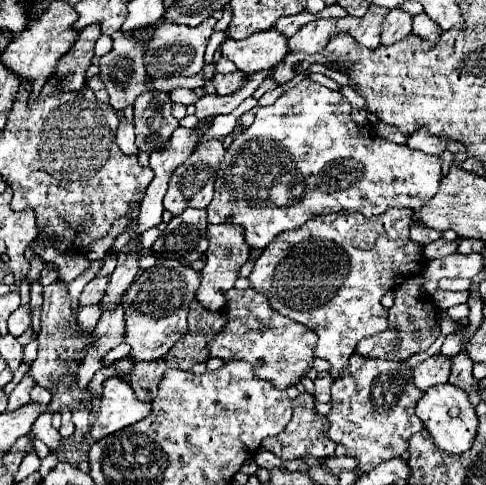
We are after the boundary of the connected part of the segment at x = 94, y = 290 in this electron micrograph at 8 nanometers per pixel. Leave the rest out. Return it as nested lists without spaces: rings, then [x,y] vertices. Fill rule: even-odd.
[[[96,277],[96,279],[92,279],[92,281],[84,287],[84,291],[82,291],[82,295],[80,295],[80,305],[86,307],[86,305],[100,303],[100,299],[104,297],[104,291],[106,291],[108,281],[110,281],[110,277]]]

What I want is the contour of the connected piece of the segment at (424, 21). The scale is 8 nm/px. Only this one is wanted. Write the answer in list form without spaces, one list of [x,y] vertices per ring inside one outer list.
[[[424,13],[414,15],[412,21],[414,21],[412,33],[418,35],[418,37],[422,37],[422,39],[426,39],[430,45],[436,45],[436,41],[438,41],[440,35],[442,35],[442,29],[440,29],[432,19],[428,19],[428,15],[424,15]]]

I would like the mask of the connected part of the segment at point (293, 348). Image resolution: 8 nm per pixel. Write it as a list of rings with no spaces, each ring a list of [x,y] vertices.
[[[230,289],[226,291],[226,297],[228,323],[218,335],[212,337],[212,343],[208,343],[210,357],[218,357],[224,363],[246,361],[252,365],[258,379],[272,383],[276,389],[286,389],[304,377],[304,373],[312,367],[316,335],[308,327],[272,311],[264,295],[256,293],[254,289]]]

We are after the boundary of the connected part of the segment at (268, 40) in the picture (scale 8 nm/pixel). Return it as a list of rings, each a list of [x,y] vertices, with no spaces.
[[[260,31],[256,35],[250,35],[248,39],[224,41],[218,49],[220,55],[228,61],[232,61],[238,71],[244,71],[246,75],[272,69],[278,63],[282,63],[284,55],[288,53],[286,37],[278,31]]]

